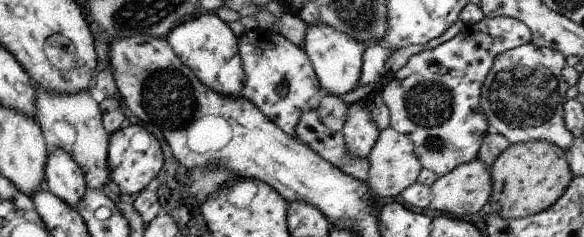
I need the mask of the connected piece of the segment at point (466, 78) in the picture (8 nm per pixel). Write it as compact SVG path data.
M498 16L495 18L484 18L480 22L475 24L466 25L461 33L453 37L452 39L439 44L437 47L425 50L419 54L414 54L410 56L406 64L394 73L388 74L392 79L386 83L384 86L380 86L378 91L386 103L390 113L391 113L391 126L400 133L410 136L410 139L414 142L415 153L419 157L421 164L424 168L434 171L436 175L443 176L447 173L450 173L455 167L458 167L460 164L468 163L470 160L476 159L479 157L479 149L484 141L485 135L488 133L489 121L486 117L484 111L482 111L482 106L480 103L481 93L482 93L482 84L488 75L488 72L491 70L494 59L497 58L498 54L504 53L505 51L517 48L518 46L530 43L532 39L532 32L530 28L522 23L519 19L510 17L510 16Z

